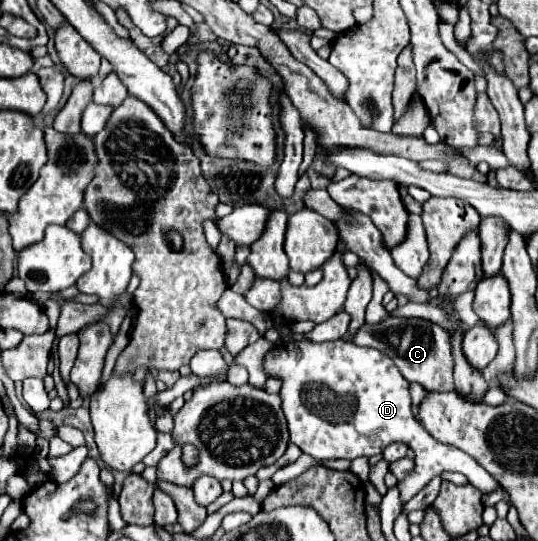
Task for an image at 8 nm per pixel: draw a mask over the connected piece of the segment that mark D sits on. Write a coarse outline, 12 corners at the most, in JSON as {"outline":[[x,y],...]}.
{"outline":[[336,339],[264,355],[292,443],[322,459],[414,451],[402,507],[436,475],[498,483],[412,415],[392,359]]}

